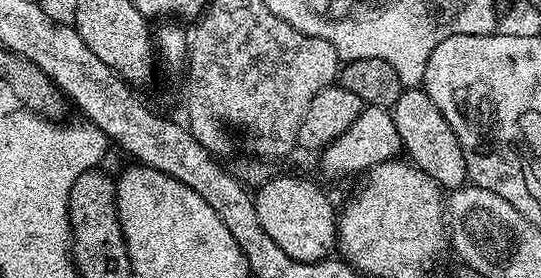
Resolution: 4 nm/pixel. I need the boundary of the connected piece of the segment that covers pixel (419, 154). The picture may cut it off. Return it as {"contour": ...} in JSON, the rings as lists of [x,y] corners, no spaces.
{"contour":[[[410,86],[403,90],[400,98],[396,98],[392,115],[396,130],[400,130],[400,142],[409,163],[424,170],[424,174],[428,174],[428,178],[432,178],[443,190],[463,187],[469,181],[468,162],[464,162],[460,138],[456,138],[452,126],[448,126],[448,118],[440,114],[440,106],[428,98],[425,88]]]}

